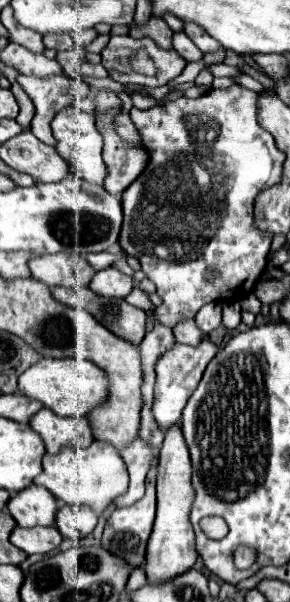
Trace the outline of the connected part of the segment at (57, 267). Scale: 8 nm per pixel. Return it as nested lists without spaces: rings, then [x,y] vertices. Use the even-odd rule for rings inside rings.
[[[48,254],[28,262],[32,278],[48,284],[48,288],[84,288],[90,284],[96,270],[78,254]]]

